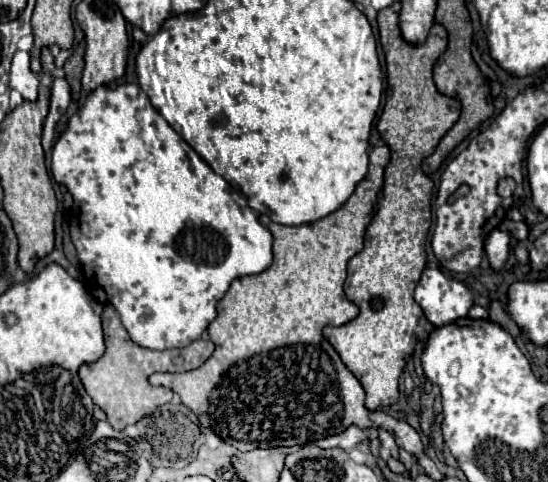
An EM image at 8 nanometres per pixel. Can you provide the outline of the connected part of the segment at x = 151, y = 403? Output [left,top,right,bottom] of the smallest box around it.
[79,305,215,431]

